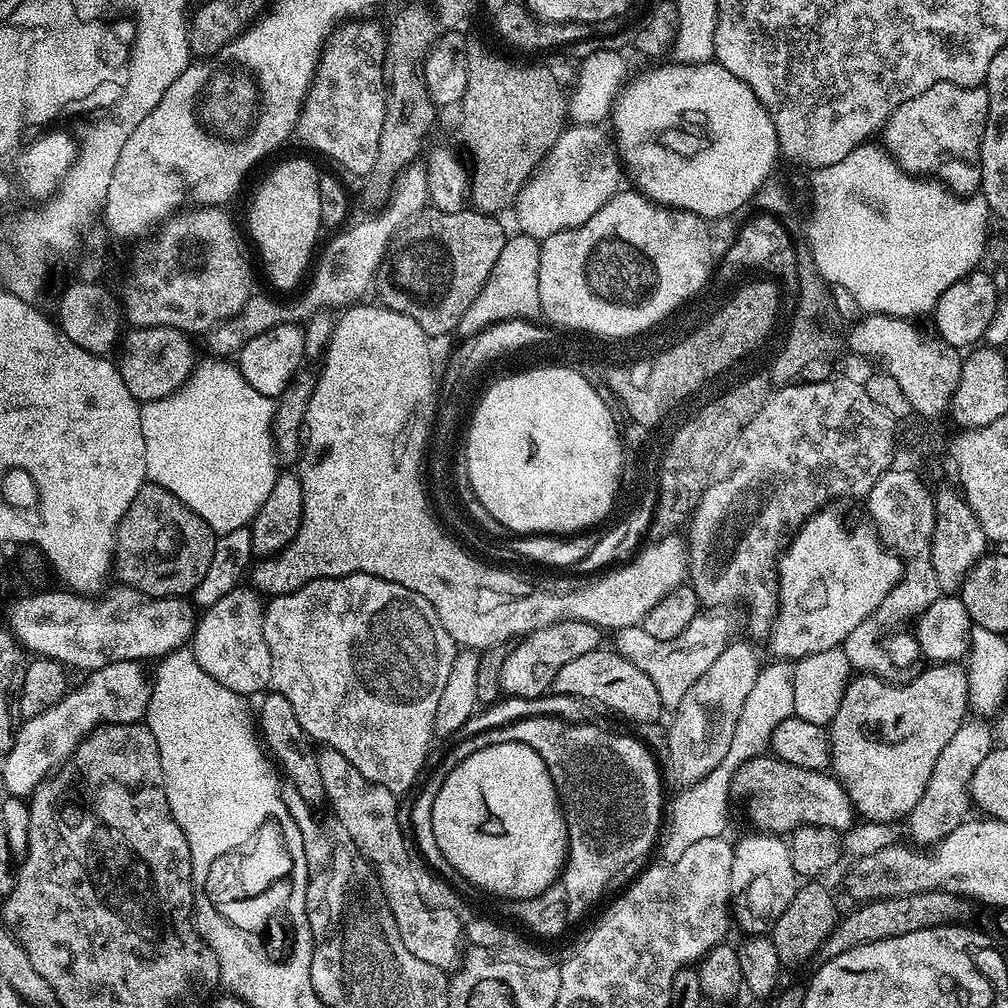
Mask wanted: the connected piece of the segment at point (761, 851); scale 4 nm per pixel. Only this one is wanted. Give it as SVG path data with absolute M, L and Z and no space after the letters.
M752 834L745 840L735 841L732 853L734 862L730 866L730 912L740 923L740 928L749 937L763 936L782 918L782 910L790 906L798 887L794 862L790 858L788 844L776 834Z

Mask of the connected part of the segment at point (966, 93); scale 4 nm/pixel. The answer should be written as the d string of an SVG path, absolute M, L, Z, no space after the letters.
M950 82L935 84L930 90L902 102L898 110L888 119L882 129L883 147L889 156L910 176L917 178L935 178L950 192L958 196L971 196L980 186L980 147L982 134L986 130L988 117L988 92L983 86L963 88Z

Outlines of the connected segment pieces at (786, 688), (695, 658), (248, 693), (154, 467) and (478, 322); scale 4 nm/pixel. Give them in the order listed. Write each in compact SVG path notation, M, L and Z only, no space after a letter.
M774 660L774 663L766 666L763 665L758 672L758 676L752 685L752 689L740 710L740 716L736 720L734 733L727 753L722 758L716 769L712 769L700 782L693 784L685 789L681 789L671 806L670 810L670 826L661 833L658 840L659 859L666 864L673 864L685 854L687 847L694 846L696 842L700 842L703 838L714 838L723 835L728 822L728 800L731 801L731 784L734 772L737 771L747 761L754 757L765 755L770 748L771 738L775 726L785 721L786 718L795 715L794 712L794 670L795 663L788 660Z
M707 614L696 616L694 622L690 622L690 626L682 630L682 634L678 634L678 638L669 640L650 638L650 634L646 634L642 626L621 628L615 633L614 651L622 658L626 658L626 662L634 662L634 666L638 666L638 670L642 670L642 674L646 674L646 678L654 682L660 703L665 709L676 709L685 697L686 690L689 690L690 686L710 669L714 660L730 643L727 622L722 617L716 616L720 614L708 615L712 616Z
M237 586L225 596L215 597L209 603L212 605L199 613L190 647L198 666L202 666L210 678L226 686L226 690L251 698L255 692L263 693L271 685L272 667L270 650L264 641L265 601L255 587L244 587Z
M224 358L207 359L201 364L199 361L193 367L192 372L188 375L188 380L176 392L171 392L166 398L147 401L140 409L140 417L142 418L142 438L146 438L148 480L170 490L170 494L177 496L190 510L194 510L194 514L198 514L198 518L202 518L202 522L206 522L212 527L213 532L221 534L249 527L252 519L258 514L262 502L266 502L266 498L270 498L270 490L274 490L274 482L278 475L278 461L272 451L272 419L276 406L273 397L258 394L258 390L254 390L254 386L250 386L250 382L246 382L246 378L235 363Z
M509 235L505 239L502 254L498 254L498 262L494 262L494 270L490 270L490 278L486 278L478 298L470 302L470 310L462 314L462 322L458 322L455 330L457 337L467 338L478 335L484 328L501 323L503 320L535 321L541 315L538 298L541 241L532 236L515 235Z

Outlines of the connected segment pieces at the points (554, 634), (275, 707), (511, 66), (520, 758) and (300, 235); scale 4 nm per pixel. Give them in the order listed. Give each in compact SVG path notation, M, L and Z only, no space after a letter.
M563 620L528 633L509 647L506 662L502 662L501 693L518 698L545 695L551 689L558 670L562 670L566 662L574 662L574 658L582 658L582 654L590 654L601 647L600 636L601 629L581 620Z
M277 692L267 693L262 699L264 700L260 708L260 716L256 718L256 722L261 739L275 760L279 771L286 780L288 778L287 783L298 791L303 800L309 804L315 803L318 799L322 800L325 795L321 770L318 769L318 754L302 730L293 706L286 701L284 695Z
M469 35L465 42L466 90L458 103L460 136L472 155L470 160L470 204L473 209L500 214L515 201L525 182L544 161L544 155L558 142L566 127L566 92L560 89L556 76L540 64L519 64L491 52L478 37Z
M525 744L487 746L458 762L434 798L433 828L439 849L458 874L481 893L493 892L515 902L542 896L561 875L568 855L568 831L547 766Z
M284 160L261 182L260 189L252 196L248 232L260 251L260 260L264 263L268 280L276 288L294 287L313 263L317 251L316 239L322 235L318 214L320 175L308 160Z

